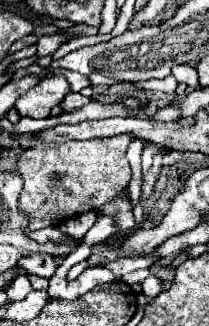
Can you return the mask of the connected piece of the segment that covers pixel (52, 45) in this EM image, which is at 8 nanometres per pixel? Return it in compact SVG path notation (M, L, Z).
M65 33L43 35L43 37L39 37L39 41L37 41L37 47L39 47L37 55L53 55L53 53L55 53L61 45L65 45L65 43L67 43Z

